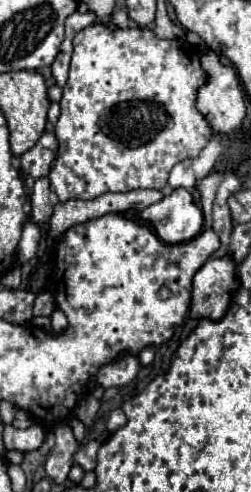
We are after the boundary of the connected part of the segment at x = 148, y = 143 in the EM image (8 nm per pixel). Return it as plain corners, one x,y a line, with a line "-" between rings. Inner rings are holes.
96,23
90,25
86,29
82,29
80,33
76,33
74,37
74,53
72,53
72,61
70,61
70,75
68,75
68,83
64,87
64,95
60,99
60,119
54,127
54,135
58,139
58,155
56,161
52,163
48,181
50,181
50,189
60,197
60,201
68,201
68,199
96,199
98,195
104,195
108,191
132,191
132,189
164,189
166,181
168,181
168,173
170,169
184,161
184,159
196,159
198,153
206,147
206,143
212,139
212,129
206,123
206,119
202,117
202,113
196,109
196,91
200,85
206,83
206,73
200,67
200,57
196,53
196,49
182,41
182,39
158,39
154,35
152,29
148,27
134,27
134,29
118,29
118,31
110,31
106,25

